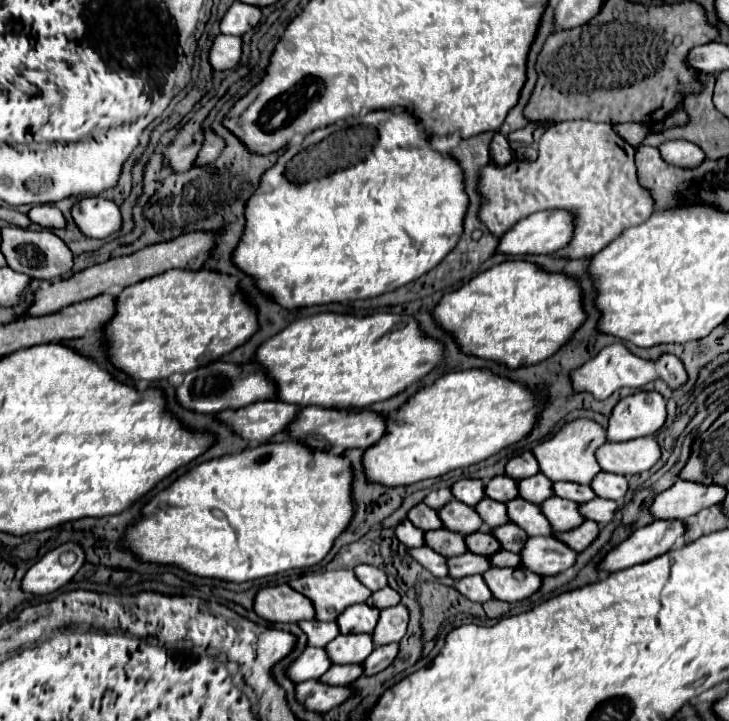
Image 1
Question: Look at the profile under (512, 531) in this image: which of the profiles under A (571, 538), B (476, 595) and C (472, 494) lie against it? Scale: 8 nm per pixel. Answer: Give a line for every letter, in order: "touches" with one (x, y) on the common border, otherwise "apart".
A: apart
B: apart
C: apart

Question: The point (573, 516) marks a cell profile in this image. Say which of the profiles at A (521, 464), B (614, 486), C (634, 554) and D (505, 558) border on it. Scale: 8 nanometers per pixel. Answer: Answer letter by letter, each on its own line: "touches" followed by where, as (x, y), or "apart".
A: apart
B: apart
C: apart
D: apart

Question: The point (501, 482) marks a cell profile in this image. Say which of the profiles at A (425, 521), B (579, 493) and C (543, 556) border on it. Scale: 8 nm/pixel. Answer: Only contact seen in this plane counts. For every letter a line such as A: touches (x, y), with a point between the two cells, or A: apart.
A: apart
B: apart
C: apart

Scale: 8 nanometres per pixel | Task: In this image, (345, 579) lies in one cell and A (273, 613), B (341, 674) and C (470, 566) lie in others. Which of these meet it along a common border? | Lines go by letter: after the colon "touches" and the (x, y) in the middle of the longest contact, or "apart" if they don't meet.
A: touches (305, 596)
B: apart
C: apart

